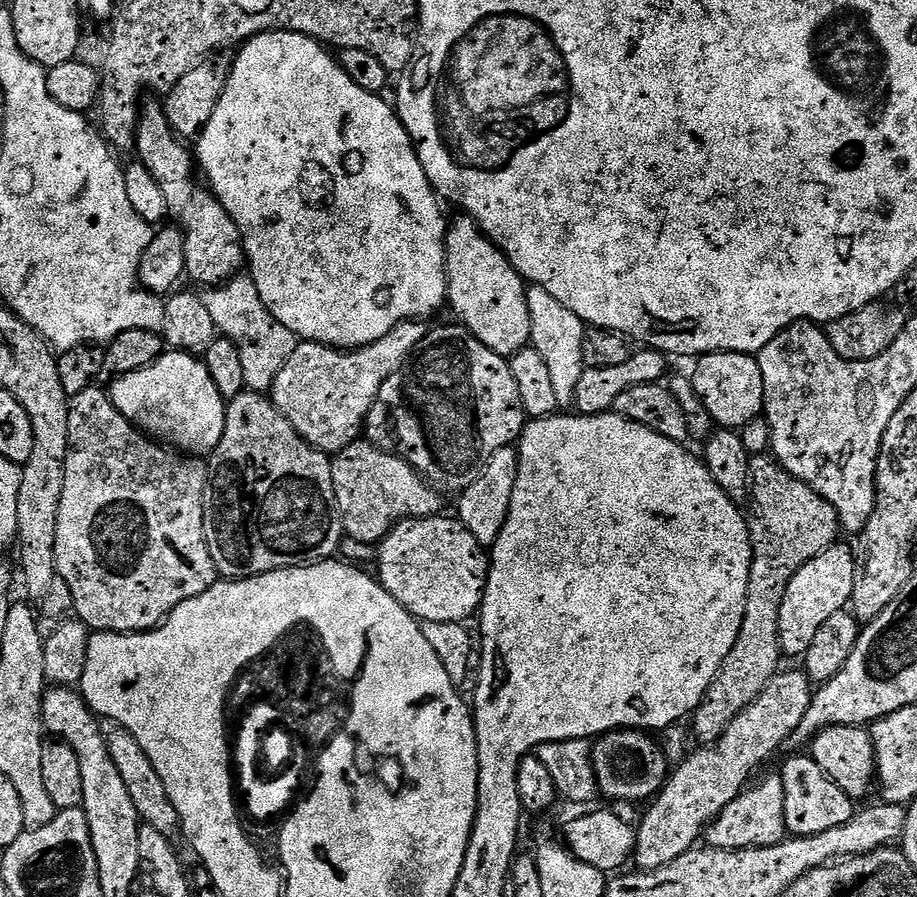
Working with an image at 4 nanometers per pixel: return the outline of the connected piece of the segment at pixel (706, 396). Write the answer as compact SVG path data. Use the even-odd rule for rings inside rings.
M710 352L707 356L699 357L696 373L691 373L690 379L696 388L698 398L706 406L713 421L721 429L743 430L755 416L759 417L764 411L764 383L759 359L746 352Z

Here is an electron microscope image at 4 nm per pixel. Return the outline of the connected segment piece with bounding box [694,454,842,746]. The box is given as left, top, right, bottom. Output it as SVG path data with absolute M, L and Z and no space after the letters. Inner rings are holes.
M771 455L751 457L751 481L750 481L750 503L752 502L752 516L747 517L748 533L752 539L752 569L750 570L750 582L746 590L746 614L742 618L742 630L738 634L738 642L734 642L734 650L722 662L714 682L706 690L702 702L697 706L694 713L694 728L696 736L700 739L701 745L713 744L766 690L766 686L776 673L781 671L782 653L780 650L780 631L778 630L778 618L782 598L786 594L786 586L790 586L790 578L810 562L810 558L818 558L834 543L837 543L842 536L842 525L840 516L836 513L834 506L826 498L815 492L806 482L789 474L784 467L776 463Z

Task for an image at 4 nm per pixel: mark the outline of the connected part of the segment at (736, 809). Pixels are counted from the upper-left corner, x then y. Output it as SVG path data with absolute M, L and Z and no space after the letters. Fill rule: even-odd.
M772 774L765 780L759 780L745 788L738 798L734 798L734 802L730 802L730 806L715 813L713 820L716 821L713 824L709 823L703 834L707 847L765 848L785 839L782 778L778 774Z

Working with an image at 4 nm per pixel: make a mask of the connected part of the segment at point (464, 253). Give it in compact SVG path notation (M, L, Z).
M460 214L456 221L448 224L444 249L448 263L447 303L460 315L470 335L505 358L529 347L532 331L528 288L524 277L519 276L504 257L504 251L496 247L467 214Z

